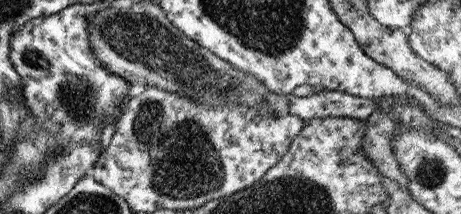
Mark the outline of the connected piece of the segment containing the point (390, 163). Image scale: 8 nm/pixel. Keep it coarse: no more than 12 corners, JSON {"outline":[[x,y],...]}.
{"outline":[[385,115],[367,120],[361,149],[390,180],[408,189],[393,155],[394,121]]}

